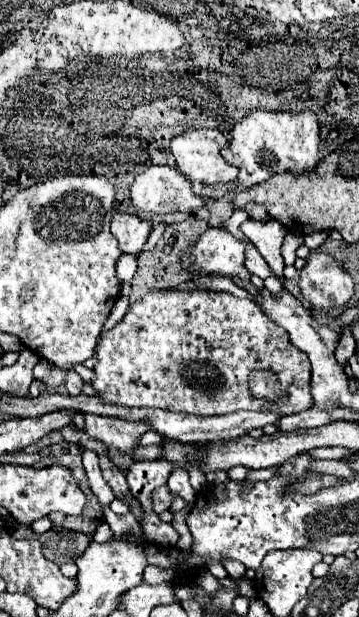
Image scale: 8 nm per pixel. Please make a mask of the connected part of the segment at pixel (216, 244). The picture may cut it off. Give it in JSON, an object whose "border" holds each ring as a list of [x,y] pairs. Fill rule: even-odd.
{"border":[[[209,228],[189,254],[181,262],[203,274],[217,274],[227,278],[249,280],[249,272],[243,264],[245,242],[229,234],[225,228]]]}

